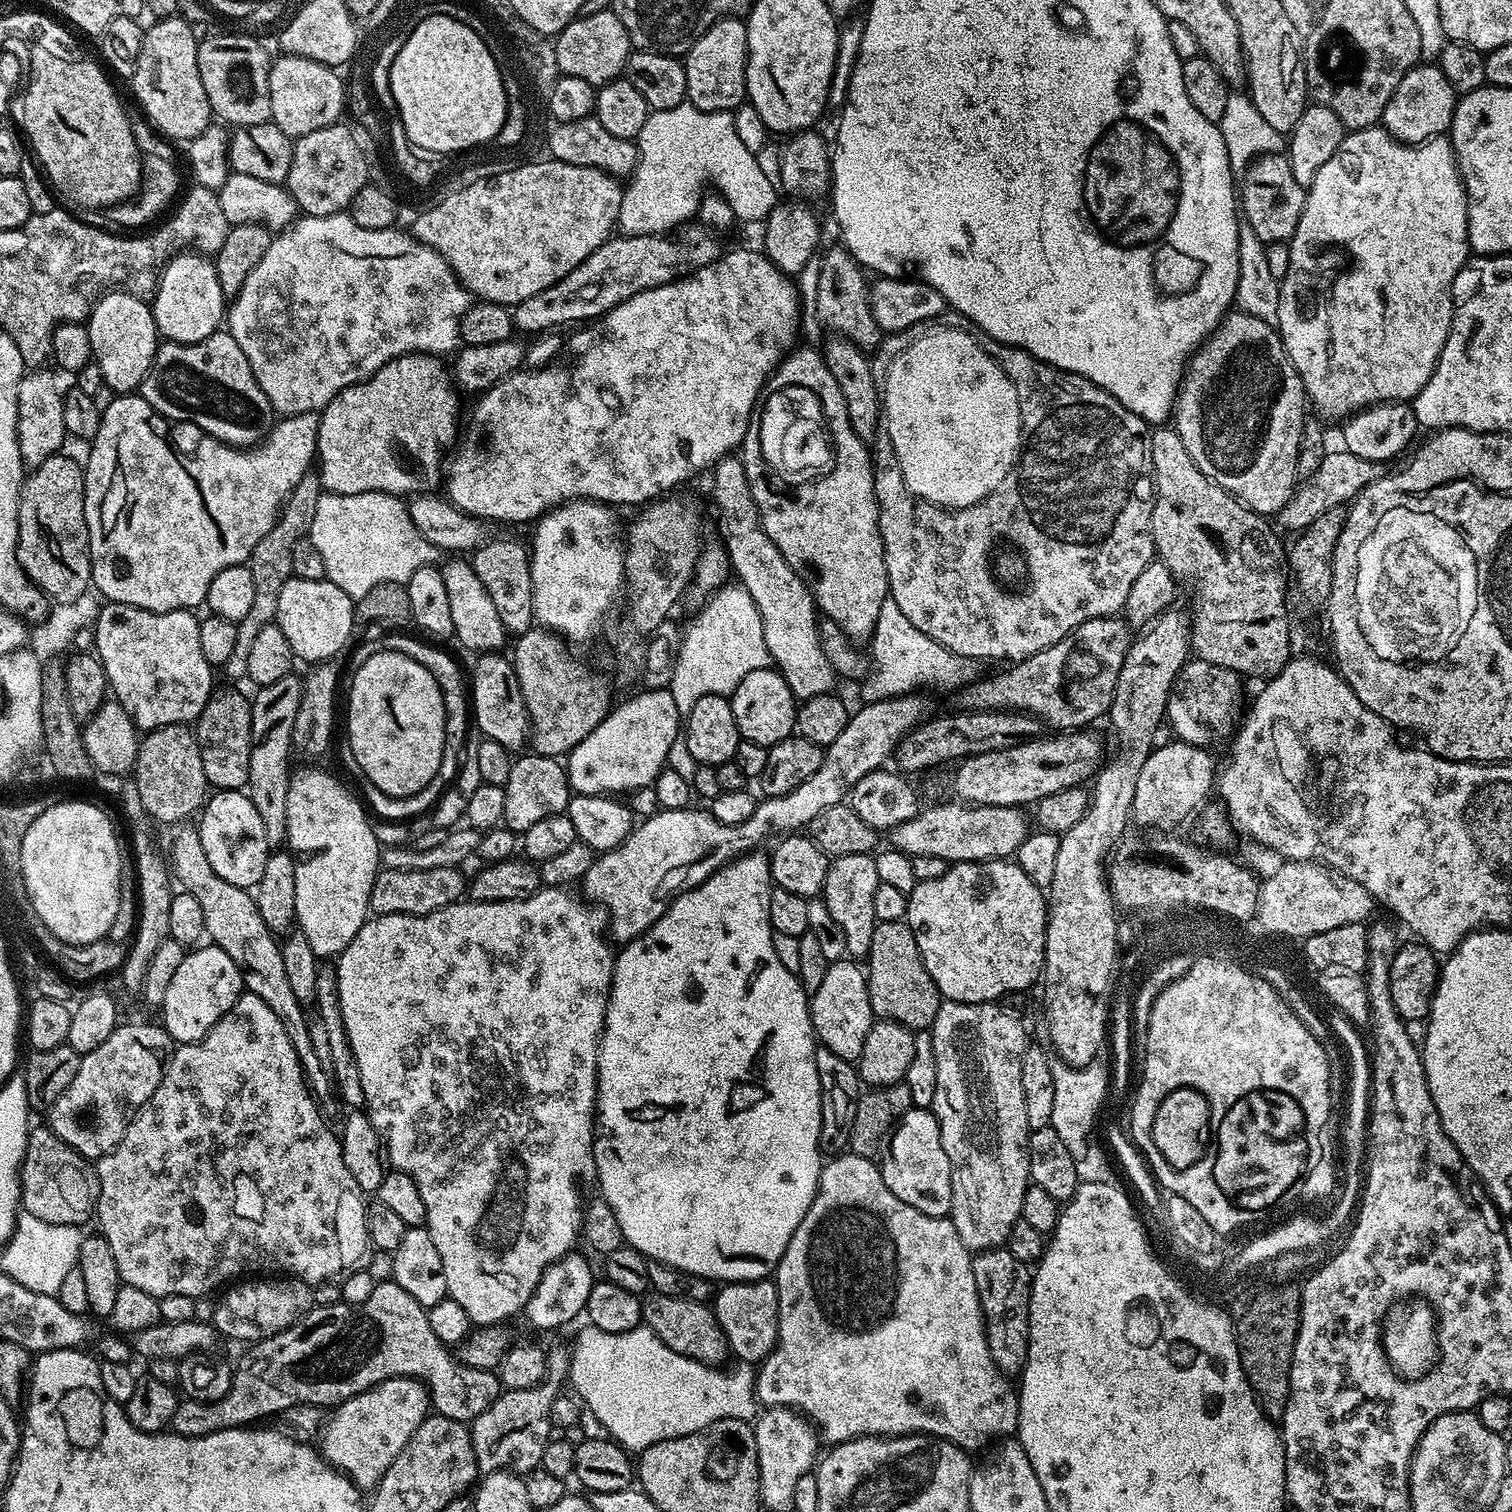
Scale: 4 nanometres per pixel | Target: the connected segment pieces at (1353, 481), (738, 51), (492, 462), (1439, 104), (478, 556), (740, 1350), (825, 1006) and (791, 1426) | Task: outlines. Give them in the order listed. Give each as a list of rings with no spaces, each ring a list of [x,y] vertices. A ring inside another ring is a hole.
[[[1343,450],[1325,451],[1322,466],[1318,466],[1318,470],[1314,470],[1314,474],[1307,477],[1306,482],[1301,483],[1292,493],[1290,502],[1286,502],[1284,509],[1276,513],[1275,523],[1281,529],[1289,528],[1292,534],[1299,534],[1310,526],[1310,522],[1314,522],[1314,518],[1318,518],[1318,514],[1326,514],[1326,510],[1347,505],[1356,499],[1359,492],[1366,490],[1366,486],[1380,480],[1385,474],[1386,468],[1383,463],[1358,458],[1358,454],[1350,454]]]
[[[743,19],[719,20],[683,57],[686,70],[687,103],[704,112],[732,112],[745,103],[748,87],[748,26]]]
[[[736,248],[733,252],[725,251],[716,261],[702,266],[694,273],[677,278],[670,284],[634,294],[629,300],[611,308],[599,322],[581,327],[584,328],[581,332],[567,337],[559,363],[553,362],[545,368],[535,370],[516,371],[487,391],[479,393],[480,401],[473,406],[472,413],[468,416],[468,429],[465,432],[463,429],[462,439],[459,441],[460,449],[453,456],[451,453],[446,464],[447,499],[451,500],[456,508],[461,508],[468,516],[475,516],[481,522],[505,520],[508,524],[524,524],[527,520],[539,520],[544,513],[551,512],[569,500],[594,500],[609,506],[644,506],[684,486],[679,484],[686,483],[691,476],[704,471],[707,473],[725,456],[735,453],[736,447],[744,444],[744,436],[749,432],[748,423],[758,407],[768,377],[775,372],[789,349],[797,343],[795,340],[796,327],[800,324],[800,300],[796,297],[796,288],[791,282],[793,281],[781,272],[763,251]]]
[[[1432,62],[1417,63],[1398,82],[1382,117],[1382,127],[1401,144],[1424,144],[1443,137],[1451,129],[1458,94],[1446,82],[1446,74]]]
[[[496,538],[490,542],[481,543],[475,549],[470,560],[471,566],[486,586],[487,594],[495,607],[498,618],[501,619],[505,631],[513,636],[521,636],[533,627],[533,586],[529,574],[531,564],[530,554],[524,547],[508,538]]]
[[[771,1279],[738,1280],[717,1287],[710,1307],[716,1313],[718,1326],[728,1339],[731,1355],[737,1361],[759,1365],[776,1347],[778,1334],[778,1290]]]
[[[845,958],[831,961],[826,970],[826,978],[822,978],[822,986],[811,993],[812,1031],[823,1047],[834,1050],[838,1058],[849,1062],[859,1061],[862,1046],[866,1046],[866,1034],[870,1034],[874,1023],[870,994],[868,993],[868,977],[865,969],[860,968],[855,959]]]
[[[765,1407],[754,1421],[760,1471],[760,1498],[765,1509],[785,1508],[792,1503],[794,1486],[802,1474],[812,1472],[818,1460],[818,1432],[795,1408]]]

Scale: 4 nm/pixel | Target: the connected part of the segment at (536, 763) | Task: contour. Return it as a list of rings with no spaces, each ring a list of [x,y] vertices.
[[[527,754],[513,759],[510,778],[503,786],[506,794],[506,810],[502,821],[503,827],[512,832],[522,834],[534,826],[534,822],[542,822],[542,818],[559,816],[568,811],[568,774],[565,765],[555,756],[538,756]]]

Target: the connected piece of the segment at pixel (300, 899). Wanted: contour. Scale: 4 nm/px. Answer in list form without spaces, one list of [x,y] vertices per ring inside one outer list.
[[[300,768],[291,773],[286,794],[286,848],[294,862],[295,923],[306,934],[306,942],[310,942],[310,950],[318,958],[339,957],[350,946],[354,934],[370,919],[370,890],[377,872],[381,871],[382,844],[376,841],[376,832],[368,825],[370,816],[365,805],[357,797],[356,800],[330,773],[320,768]]]

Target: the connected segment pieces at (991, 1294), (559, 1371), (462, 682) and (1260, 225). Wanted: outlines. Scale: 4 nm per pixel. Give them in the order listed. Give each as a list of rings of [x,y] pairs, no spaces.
[[[1007,1246],[987,1248],[984,1252],[975,1253],[972,1269],[984,1319],[986,1342],[990,1346],[990,1358],[994,1358],[1001,1372],[1019,1373],[1028,1357],[1028,1311],[1033,1273],[1029,1265],[1018,1262],[1018,1258],[1010,1254]]]
[[[567,1347],[549,1351],[546,1356],[546,1376],[533,1388],[514,1388],[501,1391],[497,1400],[476,1420],[471,1421],[470,1431],[474,1458],[481,1473],[503,1472],[511,1469],[517,1474],[528,1474],[541,1467],[543,1451],[554,1432],[550,1406],[561,1395],[560,1379],[569,1375],[570,1352]]]
[[[384,634],[388,636],[380,636],[376,640],[376,645],[360,644],[356,648],[356,653],[352,656],[350,662],[353,669],[362,666],[362,662],[366,662],[366,658],[370,658],[374,653],[380,650],[391,650],[393,652],[401,652],[410,658],[414,658],[414,662],[418,662],[422,666],[426,666],[426,670],[430,670],[430,674],[434,674],[434,678],[438,682],[438,686],[442,690],[442,698],[444,699],[444,709],[448,712],[446,718],[446,738],[444,739],[444,749],[448,752],[448,764],[440,764],[440,775],[433,778],[422,790],[418,790],[412,796],[387,796],[385,792],[380,792],[378,786],[365,783],[364,796],[362,800],[370,809],[373,817],[381,816],[384,820],[408,820],[419,818],[432,811],[436,806],[436,801],[440,795],[444,793],[446,782],[448,782],[448,772],[456,772],[458,761],[461,759],[462,753],[465,751],[464,735],[470,728],[470,716],[460,716],[460,712],[470,712],[470,696],[466,691],[466,676],[460,673],[460,668],[456,665],[456,660],[448,652],[443,652],[440,648],[435,648],[427,639],[415,640],[412,636],[404,636],[408,634]]]
[[[1265,154],[1252,161],[1243,173],[1242,220],[1264,245],[1288,244],[1294,230],[1298,230],[1298,218],[1304,209],[1305,185],[1294,179],[1294,170],[1284,154]]]

